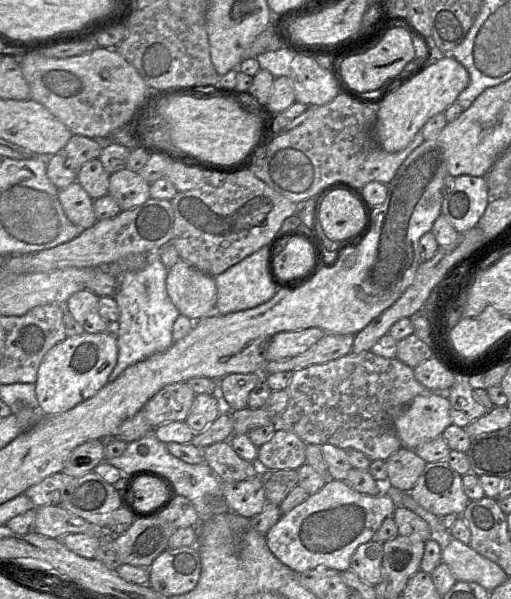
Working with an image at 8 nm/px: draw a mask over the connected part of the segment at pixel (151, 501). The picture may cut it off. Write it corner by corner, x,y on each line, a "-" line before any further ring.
136,477
130,482
130,500
136,511
148,511
161,504
167,492
164,484
152,477

